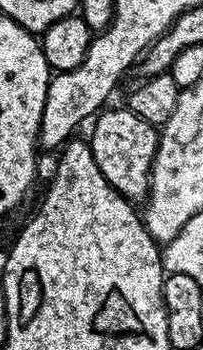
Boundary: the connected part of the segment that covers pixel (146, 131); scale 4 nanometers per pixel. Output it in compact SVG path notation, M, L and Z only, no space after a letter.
M127 108L109 109L102 109L96 115L92 123L93 135L87 138L93 159L95 164L99 164L99 172L107 176L107 180L121 195L130 200L144 199L149 193L149 173L153 170L157 155L158 127L135 116L135 112Z

